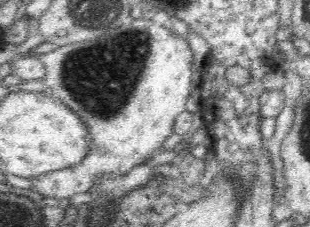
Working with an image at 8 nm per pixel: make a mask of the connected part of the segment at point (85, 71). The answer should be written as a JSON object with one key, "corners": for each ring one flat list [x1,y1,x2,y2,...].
{"corners":[[150,16,134,19,134,22,108,30,106,34,92,40,67,44,52,52,37,54,37,57,45,66,43,82,48,87,48,92,56,100,62,100,66,106,70,106,82,118,91,136,90,150,81,163,40,174,22,183,25,188,36,190,44,196,70,199,76,194,88,192,94,186,96,178,102,178,106,174,128,174,134,166,144,164,152,159,156,150,162,149,166,138,174,132,176,116,186,110,192,84,192,50,182,36,170,34,168,28,154,23]]}

